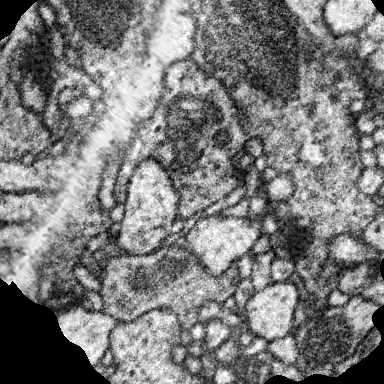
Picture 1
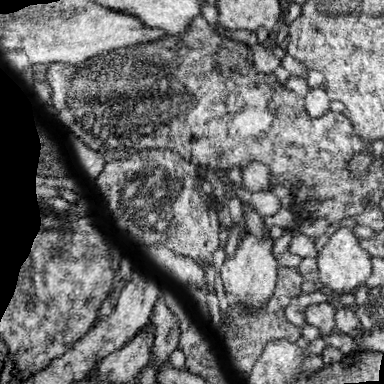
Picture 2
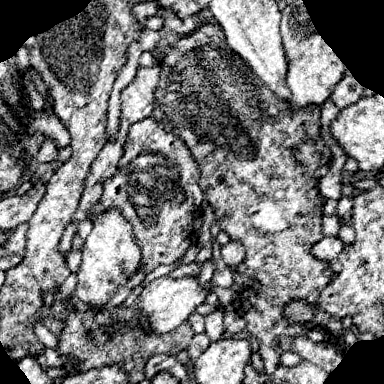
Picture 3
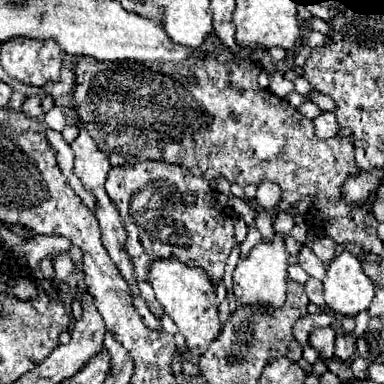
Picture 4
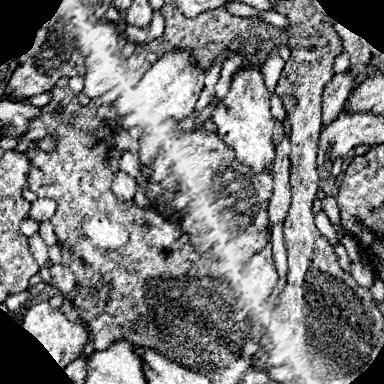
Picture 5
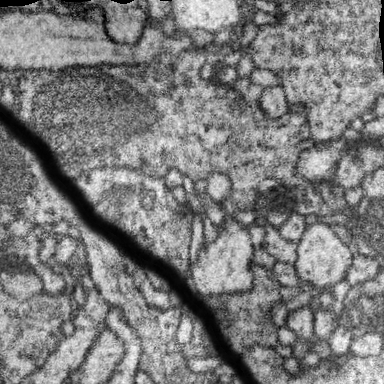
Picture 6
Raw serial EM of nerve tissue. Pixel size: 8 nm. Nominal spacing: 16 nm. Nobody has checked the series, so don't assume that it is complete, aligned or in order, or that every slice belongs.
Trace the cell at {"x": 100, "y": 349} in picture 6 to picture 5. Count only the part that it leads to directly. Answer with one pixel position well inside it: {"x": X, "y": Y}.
{"x": 383, "y": 93}

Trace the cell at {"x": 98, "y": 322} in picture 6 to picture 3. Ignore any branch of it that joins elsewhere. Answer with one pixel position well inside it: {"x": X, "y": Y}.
{"x": 9, "y": 213}

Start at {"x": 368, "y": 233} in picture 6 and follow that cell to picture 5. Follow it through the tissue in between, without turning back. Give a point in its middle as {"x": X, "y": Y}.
{"x": 51, "y": 56}

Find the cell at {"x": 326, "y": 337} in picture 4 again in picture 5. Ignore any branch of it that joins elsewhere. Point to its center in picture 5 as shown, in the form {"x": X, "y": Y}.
{"x": 139, "y": 12}

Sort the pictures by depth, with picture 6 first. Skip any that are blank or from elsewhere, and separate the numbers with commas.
6, 1, 4, 3, 2, 5

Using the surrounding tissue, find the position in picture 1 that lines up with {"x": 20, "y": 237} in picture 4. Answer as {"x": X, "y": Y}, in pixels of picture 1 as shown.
{"x": 67, "y": 57}

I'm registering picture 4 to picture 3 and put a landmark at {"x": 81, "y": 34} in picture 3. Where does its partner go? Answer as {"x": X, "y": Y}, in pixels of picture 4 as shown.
{"x": 4, "y": 163}

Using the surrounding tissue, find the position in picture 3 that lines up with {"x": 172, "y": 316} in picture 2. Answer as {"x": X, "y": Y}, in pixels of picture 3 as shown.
{"x": 22, "y": 246}

